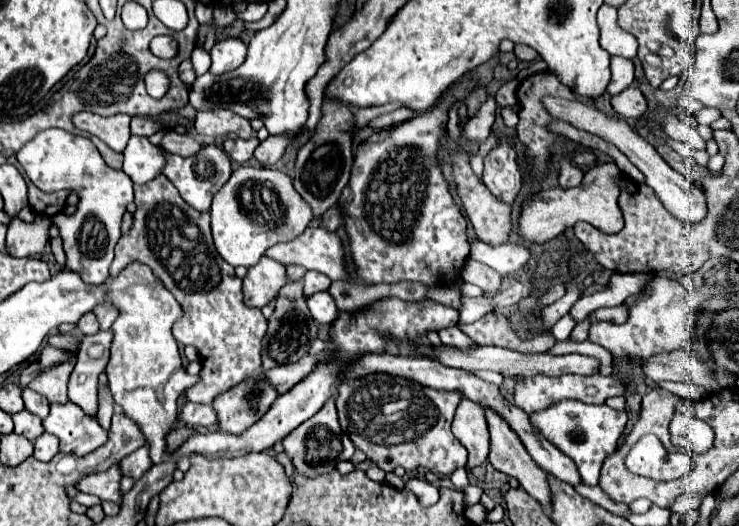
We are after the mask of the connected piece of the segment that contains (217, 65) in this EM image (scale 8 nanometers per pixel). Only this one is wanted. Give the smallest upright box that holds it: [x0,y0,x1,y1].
[209,39,247,75]

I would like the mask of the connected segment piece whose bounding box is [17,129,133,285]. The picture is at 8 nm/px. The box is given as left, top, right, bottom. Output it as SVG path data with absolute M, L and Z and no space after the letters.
M45 129L31 139L17 153L17 159L29 179L41 191L73 191L79 197L73 215L53 217L59 225L63 249L67 253L67 267L81 273L83 281L101 285L109 277L109 265L113 261L113 249L121 237L121 221L127 205L133 203L133 181L121 169L111 169L95 145L81 135L67 133L63 129Z

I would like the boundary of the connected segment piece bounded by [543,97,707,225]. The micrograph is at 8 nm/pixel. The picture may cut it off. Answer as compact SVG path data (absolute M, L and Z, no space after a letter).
M545 97L543 103L545 103L547 111L553 113L557 119L563 119L563 121L579 127L579 129L585 129L589 133L595 133L595 135L607 139L609 143L617 145L619 151L623 151L627 155L627 159L645 175L647 185L653 187L653 191L657 193L657 197L661 199L661 203L665 205L665 209L673 217L677 217L679 221L685 221L685 223L691 223L691 225L697 225L697 223L701 223L707 217L705 193L699 187L695 187L685 175L681 175L675 169L671 169L661 159L661 155L655 151L655 147L649 145L643 137L639 137L625 121L619 121L615 117L607 117L599 109L595 109L593 103L583 103L579 99L577 101L567 101L567 99L557 99L557 97Z

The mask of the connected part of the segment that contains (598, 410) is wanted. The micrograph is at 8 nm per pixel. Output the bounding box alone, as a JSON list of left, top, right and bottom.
[531,401,627,485]

